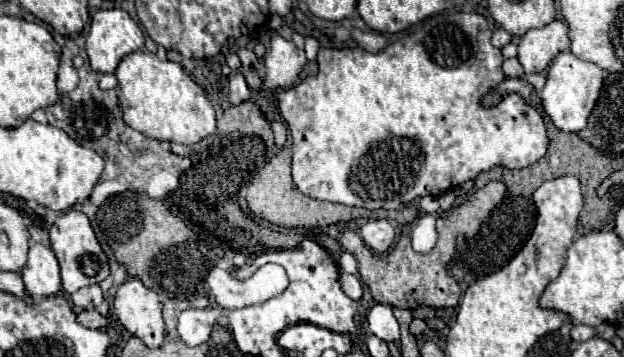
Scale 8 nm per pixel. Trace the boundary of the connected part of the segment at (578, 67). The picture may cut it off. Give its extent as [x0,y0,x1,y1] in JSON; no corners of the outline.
[539,50,605,132]

